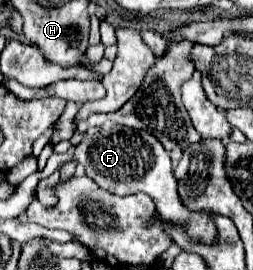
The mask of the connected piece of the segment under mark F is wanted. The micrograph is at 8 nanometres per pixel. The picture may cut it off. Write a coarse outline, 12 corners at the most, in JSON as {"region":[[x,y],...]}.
{"region":[[114,125],[74,159],[114,195],[146,193],[158,213],[214,241],[212,215],[178,203],[172,163],[146,131]]}

